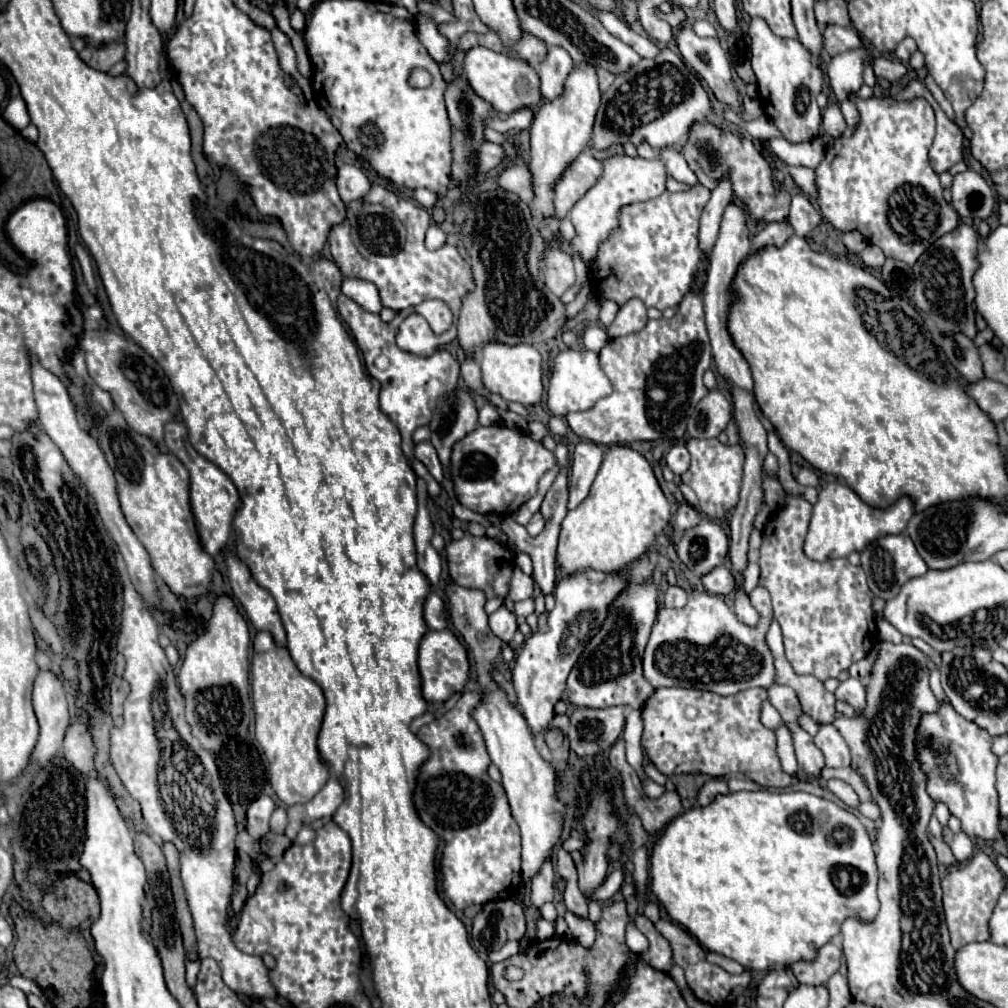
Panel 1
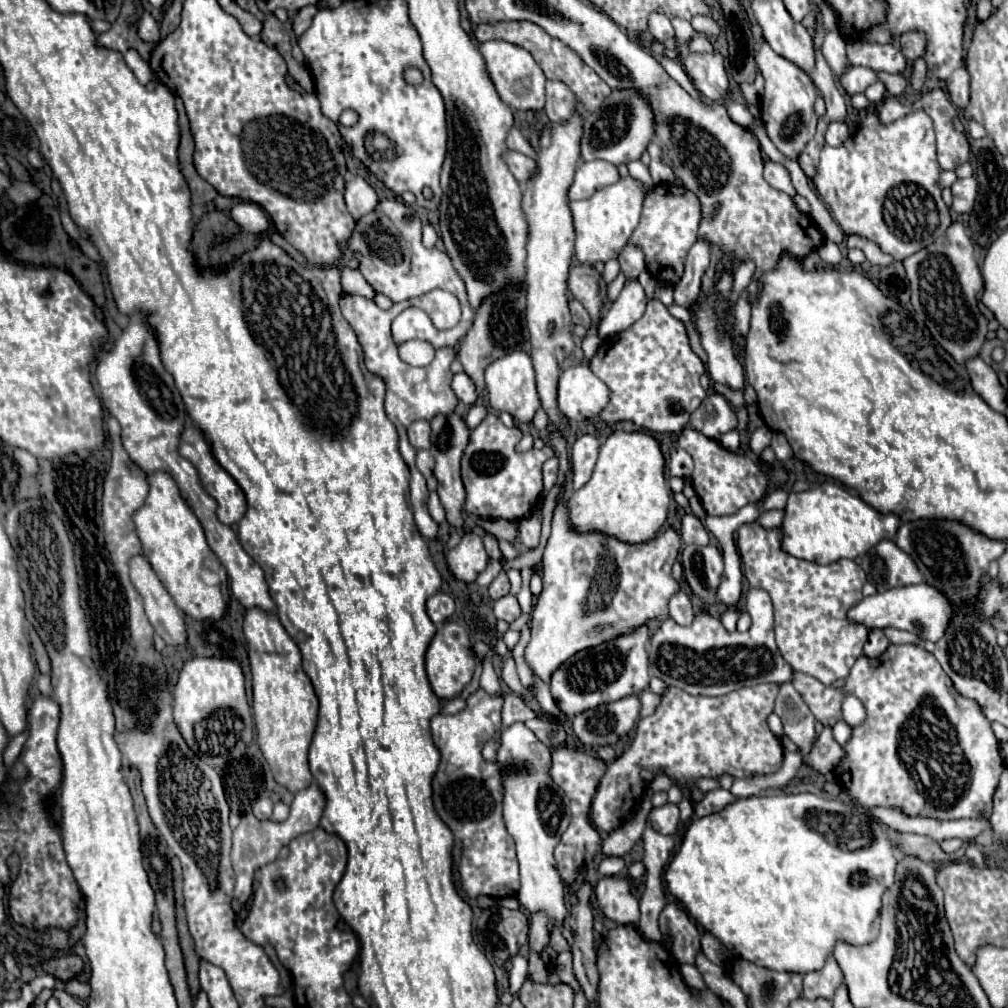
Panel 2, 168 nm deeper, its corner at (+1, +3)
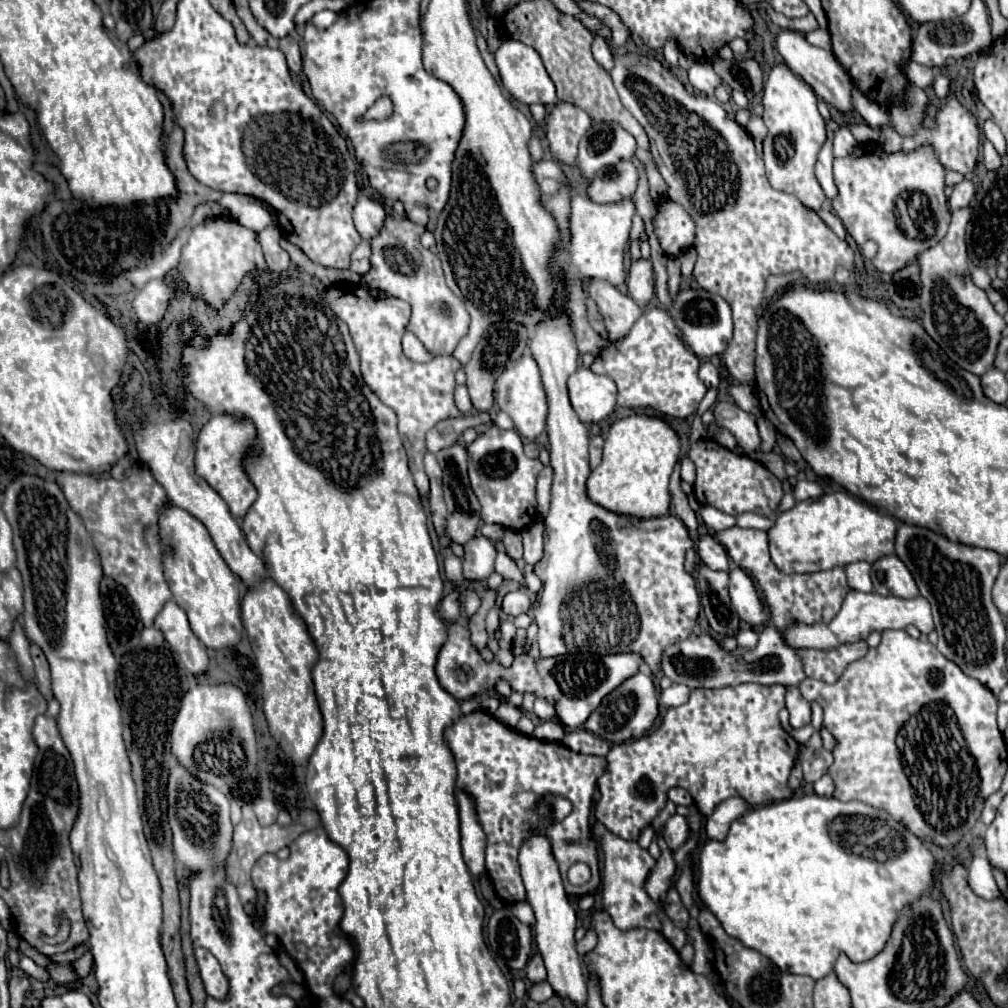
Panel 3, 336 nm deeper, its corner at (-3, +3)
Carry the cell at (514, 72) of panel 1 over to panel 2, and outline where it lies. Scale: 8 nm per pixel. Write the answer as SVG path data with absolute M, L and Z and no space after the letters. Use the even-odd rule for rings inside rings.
M490 40L490 42L480 44L480 54L486 60L488 74L494 82L502 102L506 102L508 106L512 106L516 110L542 110L544 108L544 104L546 104L546 98L544 98L546 76L542 74L540 66L534 62L534 58L528 50L522 50L520 46L514 46L510 42Z

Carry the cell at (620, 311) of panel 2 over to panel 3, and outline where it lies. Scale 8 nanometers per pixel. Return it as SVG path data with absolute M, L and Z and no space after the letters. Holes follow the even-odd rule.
M638 260L630 266L628 272L628 294L630 298L640 306L646 308L648 302L654 298L654 276L652 276L652 264L648 260Z

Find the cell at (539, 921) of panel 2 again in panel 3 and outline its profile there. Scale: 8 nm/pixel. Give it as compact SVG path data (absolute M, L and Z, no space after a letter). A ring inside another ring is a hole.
M540 952L532 954L528 966L526 966L526 974L528 974L528 980L530 982L542 982L546 980L546 966L544 966L544 960L540 956Z

